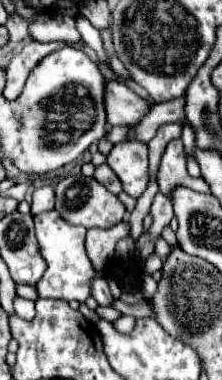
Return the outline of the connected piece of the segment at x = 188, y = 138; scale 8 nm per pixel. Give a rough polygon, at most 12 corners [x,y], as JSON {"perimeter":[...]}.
{"perimeter":[[184,123],[182,143],[186,159],[194,151],[194,131],[190,123]]}

